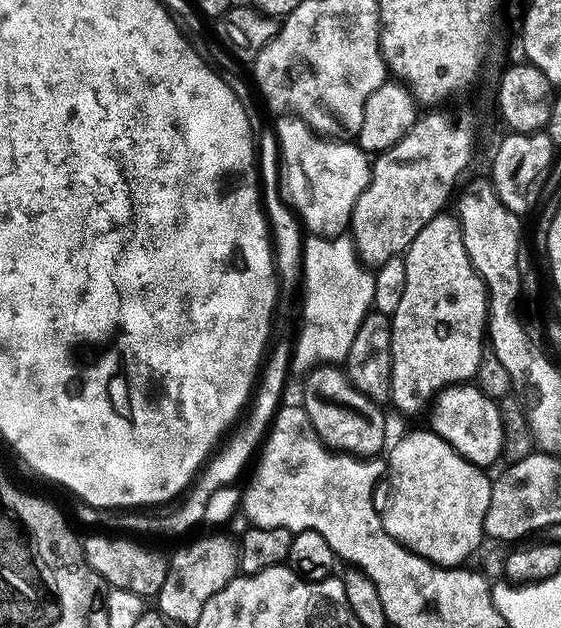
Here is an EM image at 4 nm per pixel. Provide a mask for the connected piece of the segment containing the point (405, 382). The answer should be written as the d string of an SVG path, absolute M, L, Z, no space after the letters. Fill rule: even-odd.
M442 213L427 221L423 229L411 241L403 256L407 269L407 281L403 285L403 298L399 309L391 317L391 383L389 398L405 415L424 412L431 400L446 387L464 384L476 376L479 361L487 347L489 321L489 293L485 282L473 270L463 245L461 225L452 214Z

